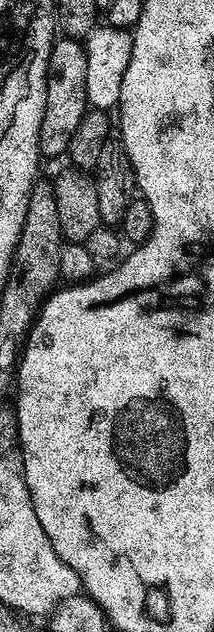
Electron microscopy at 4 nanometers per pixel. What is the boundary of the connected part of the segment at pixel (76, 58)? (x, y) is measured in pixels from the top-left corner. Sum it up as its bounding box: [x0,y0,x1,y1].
[38,38,88,159]

